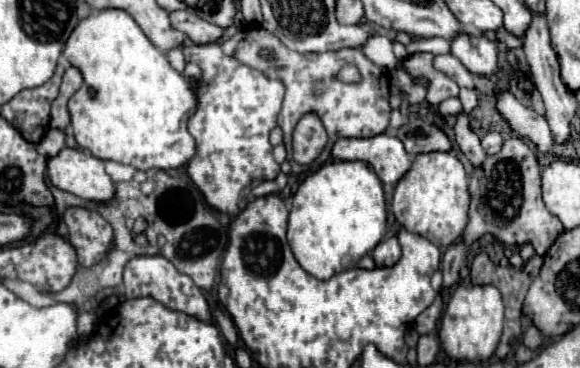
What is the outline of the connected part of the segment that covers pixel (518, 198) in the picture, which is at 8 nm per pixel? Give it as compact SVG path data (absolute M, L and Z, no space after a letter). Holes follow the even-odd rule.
M508 139L504 151L494 157L488 157L486 165L476 171L478 179L470 179L470 223L464 231L462 245L450 245L442 257L442 273L444 273L444 287L452 287L460 281L460 269L466 265L468 245L490 233L498 237L502 243L510 247L520 247L524 243L532 243L538 255L544 255L556 237L562 233L560 221L544 207L542 193L540 193L540 163L534 151L528 147L524 139ZM508 149L508 151L506 151Z

